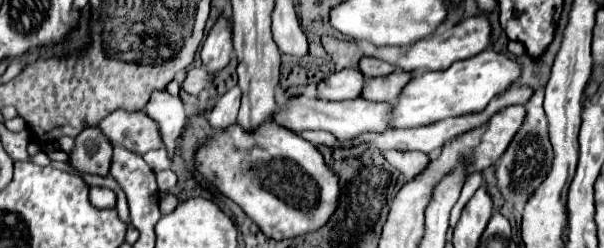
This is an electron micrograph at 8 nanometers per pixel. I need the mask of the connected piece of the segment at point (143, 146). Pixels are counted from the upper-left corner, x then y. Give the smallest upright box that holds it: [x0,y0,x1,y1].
[99,109,161,153]

